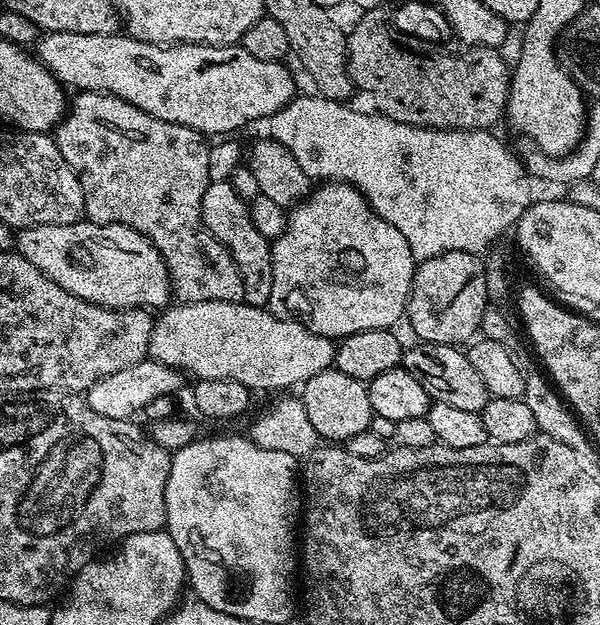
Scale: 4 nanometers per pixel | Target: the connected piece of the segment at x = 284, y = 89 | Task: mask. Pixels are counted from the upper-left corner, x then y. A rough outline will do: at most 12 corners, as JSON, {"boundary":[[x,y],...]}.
{"boundary":[[41,34],[68,89],[224,137],[292,102],[239,45]]}

